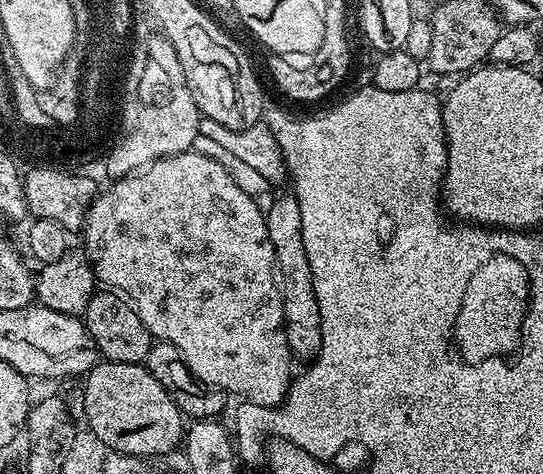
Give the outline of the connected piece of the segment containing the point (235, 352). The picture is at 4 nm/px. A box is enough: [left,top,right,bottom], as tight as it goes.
[81,150,293,408]

